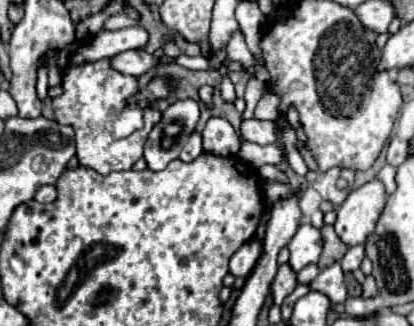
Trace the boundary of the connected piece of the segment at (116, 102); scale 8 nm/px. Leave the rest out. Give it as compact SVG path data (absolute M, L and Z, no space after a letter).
M102 59L96 63L86 63L80 67L70 67L70 71L62 77L62 89L64 93L54 99L54 115L56 121L62 125L70 125L76 131L76 145L78 145L78 161L82 167L90 167L102 175L108 175L112 171L128 171L140 157L144 143L148 139L148 133L156 123L160 123L160 111L158 109L146 109L144 113L144 127L138 133L132 133L124 139L112 137L112 123L110 123L110 109L122 109L126 103L126 97L134 95L138 91L136 77L122 75L114 69L110 69L110 59Z

